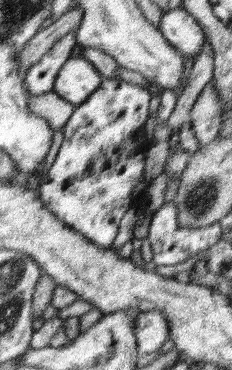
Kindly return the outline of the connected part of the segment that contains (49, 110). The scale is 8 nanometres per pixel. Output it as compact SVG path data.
M47 92L43 95L30 97L31 112L46 118L52 125L54 132L63 129L70 122L77 107L73 106L66 98L56 92Z

